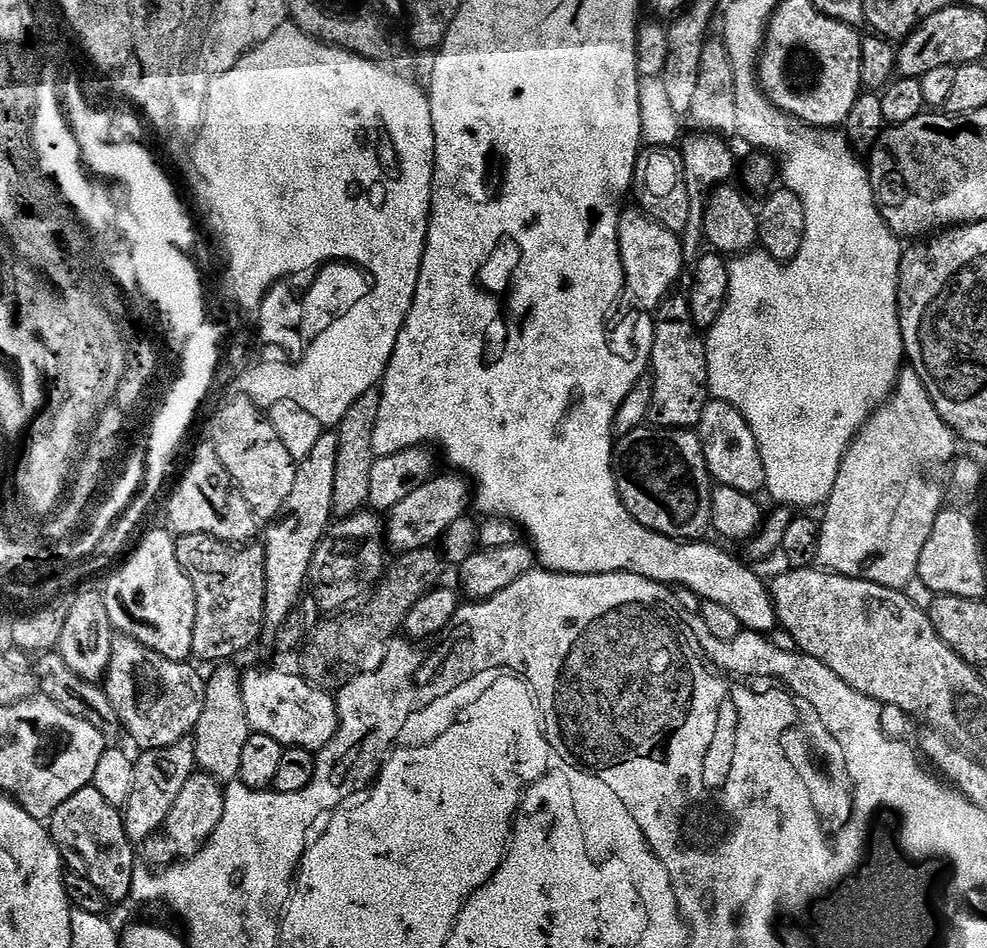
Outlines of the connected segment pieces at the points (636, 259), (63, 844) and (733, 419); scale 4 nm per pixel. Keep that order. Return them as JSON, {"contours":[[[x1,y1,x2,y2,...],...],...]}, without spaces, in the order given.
{"contours":[[[625,210,621,212,618,222,618,246,624,271,624,286,635,292,635,306,640,310,659,309,673,295,675,288,672,287,679,282,686,267,681,237,666,230,661,224,656,224,639,210]],[[91,786,78,790,52,816,50,835,69,873,81,876,99,890,109,902,128,900,132,894,132,871,138,860,132,853,133,841,124,830,124,817,117,805,106,802]],[[713,399,704,407,704,413,698,425,698,435,704,447,708,475,719,487,733,488,738,492,747,492,749,494,760,494,760,492,765,491,764,467,762,466,760,447,741,412,729,404,723,404,721,400]]]}

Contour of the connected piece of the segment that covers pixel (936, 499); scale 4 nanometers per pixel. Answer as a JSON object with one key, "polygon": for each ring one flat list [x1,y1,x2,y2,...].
{"polygon":[[911,366,905,367,898,379,896,379,896,386,892,389,892,395,872,413,872,417,860,427,859,434,848,445,844,461,842,461,838,470,838,478,834,482,832,492,822,508,824,520,819,521,820,541,816,551,816,564,825,572,834,572,838,576,849,576,851,580,865,580,889,590,907,589,908,583,917,579,916,571,918,570,918,562,922,558,922,546,926,546,926,538,930,538,930,530,934,530,934,522,938,518,940,511,945,507,944,492,940,489,939,482,932,477,932,471,935,470,936,464,946,463,945,465,947,465,957,455,957,453,955,454,956,444,958,445,956,433,938,414,934,402,928,396,922,378,918,378,918,374]]}

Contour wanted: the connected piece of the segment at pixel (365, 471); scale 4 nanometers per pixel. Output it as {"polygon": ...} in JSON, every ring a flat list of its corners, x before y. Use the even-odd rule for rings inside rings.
{"polygon":[[372,389,350,406,350,410,337,425,339,438,337,465,334,472,334,506,333,513,338,516,355,515,367,504,370,488,370,472,376,459,373,450,373,432,377,425,378,410,381,398,377,389]]}

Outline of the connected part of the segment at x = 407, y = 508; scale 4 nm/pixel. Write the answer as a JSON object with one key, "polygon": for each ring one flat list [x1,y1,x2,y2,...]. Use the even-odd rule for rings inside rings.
{"polygon":[[451,474,433,476,426,486,418,486,410,498,398,502,386,516,386,540,397,548,397,553,413,552,419,548,431,548,443,537,444,531,458,518,465,515,467,504,470,504,470,484,463,475]]}

